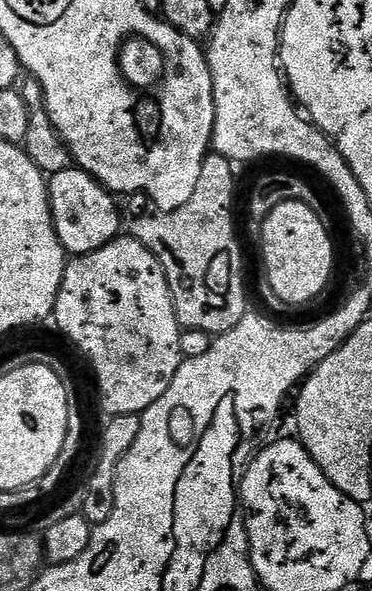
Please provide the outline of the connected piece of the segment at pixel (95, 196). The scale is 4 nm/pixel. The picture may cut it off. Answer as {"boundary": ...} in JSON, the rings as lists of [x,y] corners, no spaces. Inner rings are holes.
{"boundary":[[[71,165],[49,176],[48,186],[54,228],[63,249],[71,256],[87,255],[119,238],[121,231],[118,230],[122,227],[122,215],[118,212],[119,200],[88,172],[77,165]]]}

